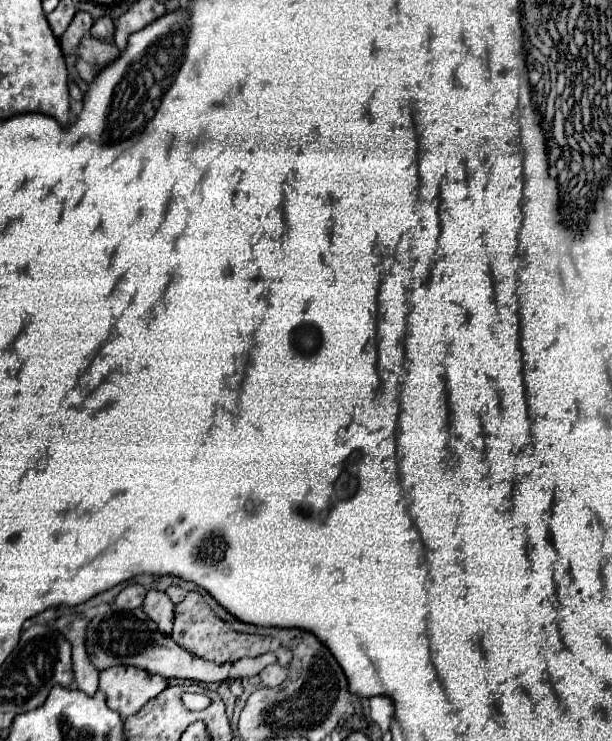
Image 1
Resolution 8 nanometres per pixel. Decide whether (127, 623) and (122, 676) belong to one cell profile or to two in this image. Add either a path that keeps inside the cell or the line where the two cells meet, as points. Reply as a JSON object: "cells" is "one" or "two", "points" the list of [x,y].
{"cells":"two","points":[[100,672],[103,669],[118,665],[133,666],[146,669],[149,673],[161,675],[161,677],[168,679]]}

